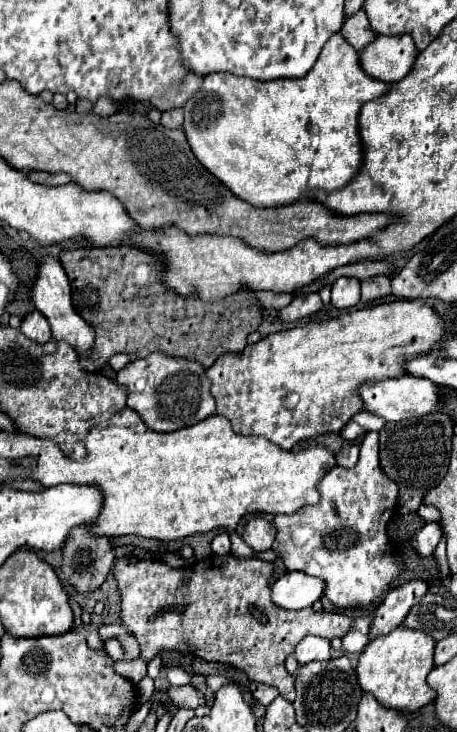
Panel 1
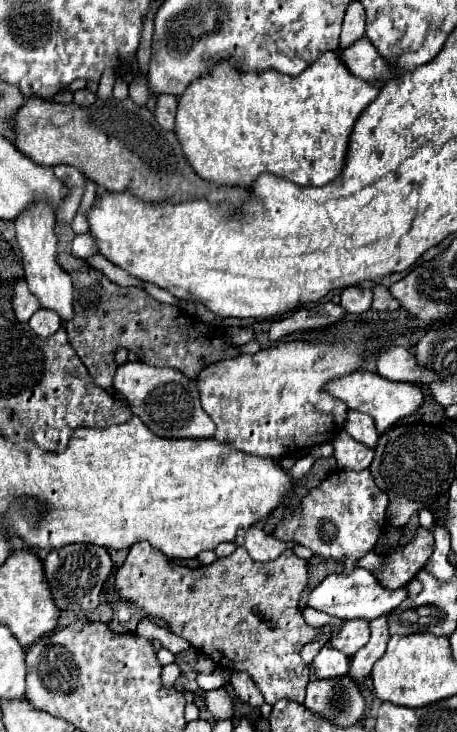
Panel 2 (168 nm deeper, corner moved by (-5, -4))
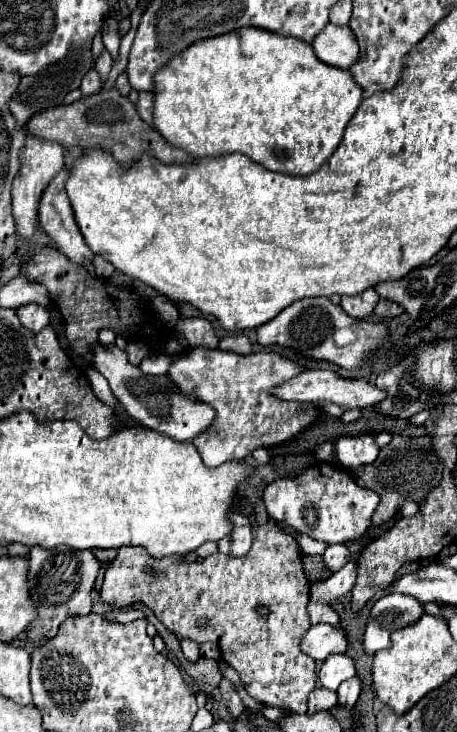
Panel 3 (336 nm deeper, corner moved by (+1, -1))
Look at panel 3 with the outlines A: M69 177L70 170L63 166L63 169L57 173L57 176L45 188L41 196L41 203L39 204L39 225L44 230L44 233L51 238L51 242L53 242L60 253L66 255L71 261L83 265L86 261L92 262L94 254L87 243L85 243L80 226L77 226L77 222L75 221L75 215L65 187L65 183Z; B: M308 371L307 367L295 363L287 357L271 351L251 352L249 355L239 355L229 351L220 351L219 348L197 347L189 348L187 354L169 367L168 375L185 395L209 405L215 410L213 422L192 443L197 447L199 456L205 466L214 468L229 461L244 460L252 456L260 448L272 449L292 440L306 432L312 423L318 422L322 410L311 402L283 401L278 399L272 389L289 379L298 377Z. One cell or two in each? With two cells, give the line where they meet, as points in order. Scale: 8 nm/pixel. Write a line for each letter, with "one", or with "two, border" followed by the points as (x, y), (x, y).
A: one
B: one

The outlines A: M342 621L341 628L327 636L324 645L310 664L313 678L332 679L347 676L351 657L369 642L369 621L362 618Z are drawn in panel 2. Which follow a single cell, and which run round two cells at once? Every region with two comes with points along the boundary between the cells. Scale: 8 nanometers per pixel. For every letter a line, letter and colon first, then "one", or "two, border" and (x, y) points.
A: two, border (326, 640), (329, 646), (339, 649), (350, 658)

